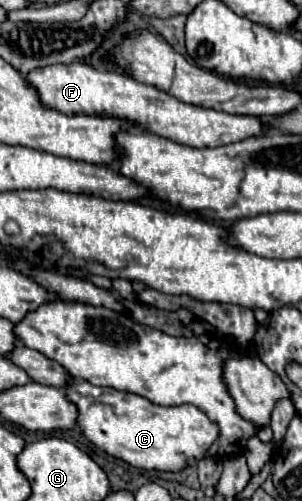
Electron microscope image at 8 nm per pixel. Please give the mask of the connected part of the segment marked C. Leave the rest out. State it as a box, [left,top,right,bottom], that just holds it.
[65,380,219,470]

